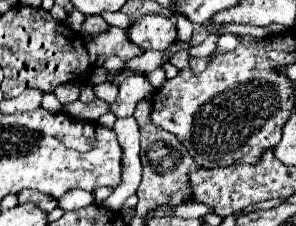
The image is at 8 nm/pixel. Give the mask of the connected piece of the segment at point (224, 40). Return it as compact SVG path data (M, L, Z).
M223 34L223 36L219 36L219 42L217 42L213 56L217 56L217 52L231 52L231 48L237 48L237 44L239 44L237 34Z

